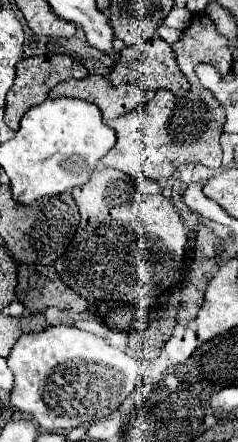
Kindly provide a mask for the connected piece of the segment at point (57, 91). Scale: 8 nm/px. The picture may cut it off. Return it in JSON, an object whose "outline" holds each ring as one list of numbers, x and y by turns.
{"outline":[[88,75,84,79,66,79,58,83,50,97,76,97,100,107,104,119,114,119,134,111,146,103,146,93,138,85,114,87,102,75]]}

